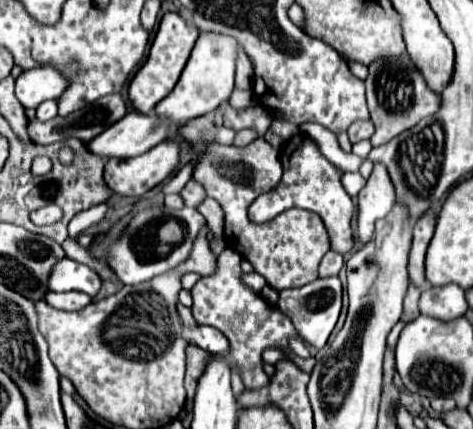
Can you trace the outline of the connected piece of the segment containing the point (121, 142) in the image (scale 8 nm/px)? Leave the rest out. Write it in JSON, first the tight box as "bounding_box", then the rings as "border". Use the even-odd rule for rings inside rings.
{"bounding_box":[86,111,168,159],"border":[[[130,111],[114,123],[112,127],[104,129],[96,139],[86,143],[86,149],[92,155],[100,157],[118,157],[128,159],[146,153],[154,145],[162,143],[166,139],[168,123],[160,119],[156,113],[142,115],[138,111]]]}

